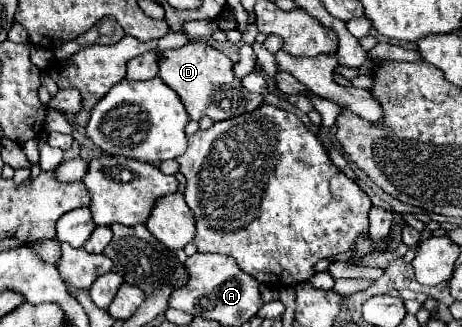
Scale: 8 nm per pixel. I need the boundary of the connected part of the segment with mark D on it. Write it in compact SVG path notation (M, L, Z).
M191 39L187 45L171 51L159 51L159 77L167 83L185 105L189 117L199 121L203 115L211 117L213 121L223 121L247 113L263 103L263 95L249 93L243 89L241 81L233 75L231 59L221 53L219 49L211 47L207 41Z

